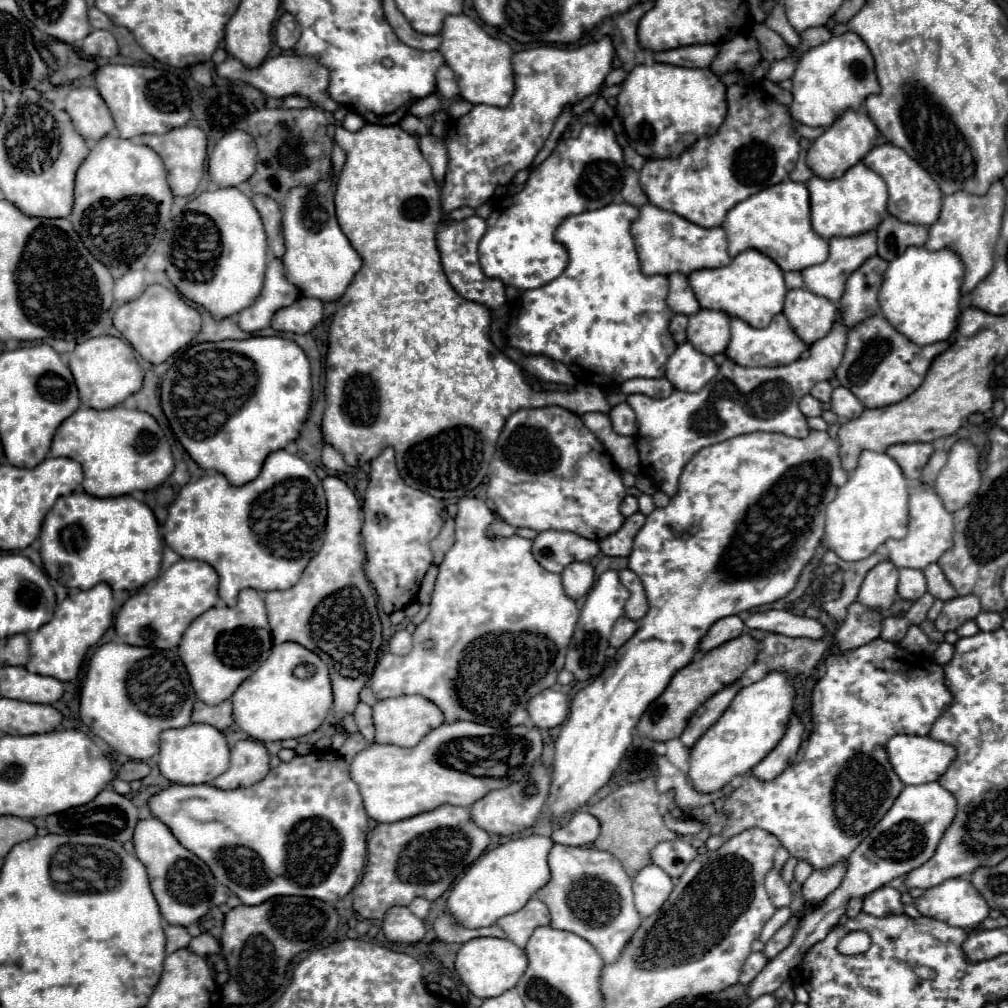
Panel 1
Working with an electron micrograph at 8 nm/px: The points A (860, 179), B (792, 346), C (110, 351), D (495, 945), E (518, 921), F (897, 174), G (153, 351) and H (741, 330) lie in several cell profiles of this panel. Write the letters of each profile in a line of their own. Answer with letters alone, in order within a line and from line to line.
A
B H
C
D
E
F
G

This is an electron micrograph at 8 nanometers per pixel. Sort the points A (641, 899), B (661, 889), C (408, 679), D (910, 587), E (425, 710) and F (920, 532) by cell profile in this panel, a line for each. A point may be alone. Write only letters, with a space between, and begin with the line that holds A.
A B
C
D
E
F

